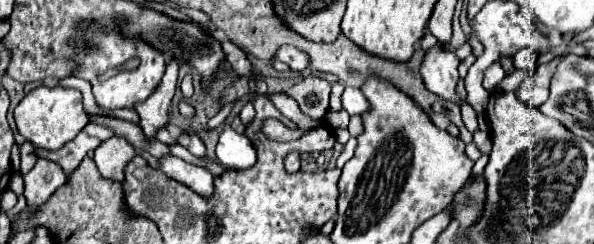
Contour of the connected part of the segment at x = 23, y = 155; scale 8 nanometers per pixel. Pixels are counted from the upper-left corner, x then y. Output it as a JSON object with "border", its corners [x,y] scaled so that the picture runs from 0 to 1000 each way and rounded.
{"border":[[[37,582],[34,590],[34,705],[47,713],[47,697],[57,680],[61,664],[61,631],[57,631],[57,598],[51,582]]]}

